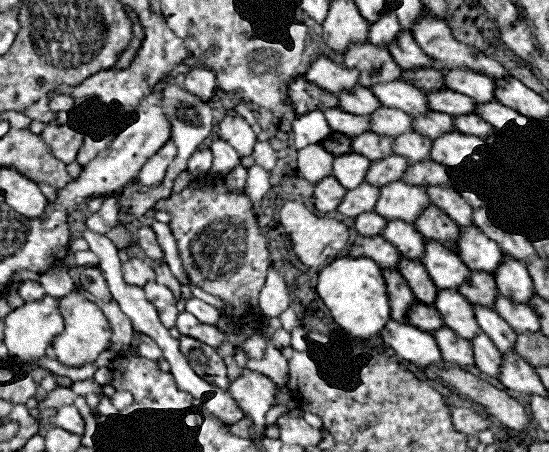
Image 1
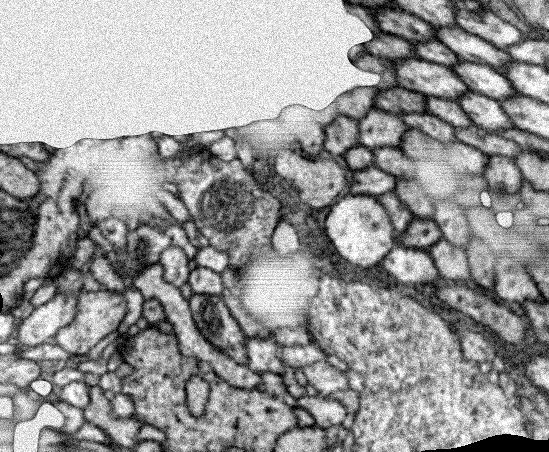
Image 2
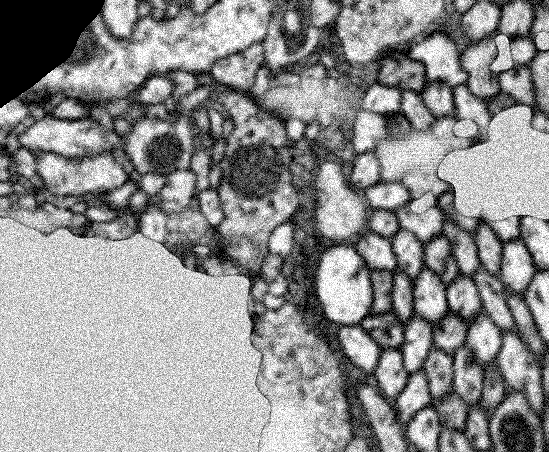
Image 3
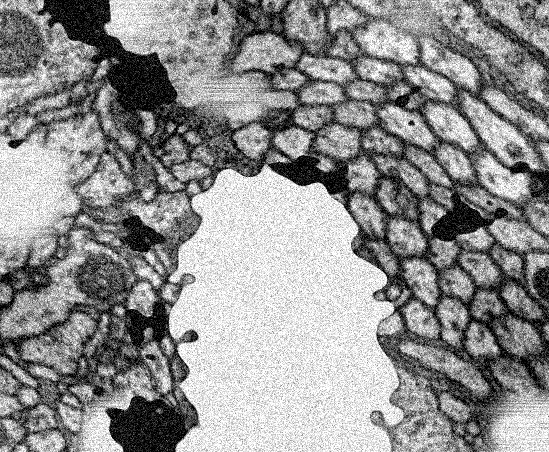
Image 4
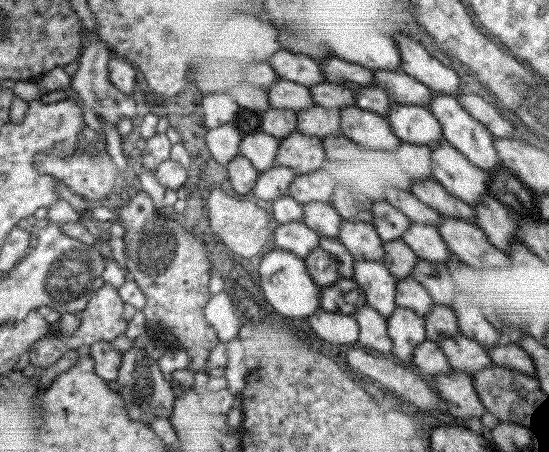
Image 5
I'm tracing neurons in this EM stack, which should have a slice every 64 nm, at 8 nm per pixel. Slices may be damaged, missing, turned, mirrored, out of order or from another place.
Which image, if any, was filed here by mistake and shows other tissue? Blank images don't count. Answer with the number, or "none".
none

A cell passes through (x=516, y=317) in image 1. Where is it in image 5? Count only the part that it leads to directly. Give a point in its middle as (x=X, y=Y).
(x=435, y=277)

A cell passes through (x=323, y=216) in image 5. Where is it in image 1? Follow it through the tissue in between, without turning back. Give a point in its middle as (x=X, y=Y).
(x=406, y=237)

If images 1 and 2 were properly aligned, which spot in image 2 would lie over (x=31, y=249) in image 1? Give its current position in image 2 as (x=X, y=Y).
(x=42, y=251)

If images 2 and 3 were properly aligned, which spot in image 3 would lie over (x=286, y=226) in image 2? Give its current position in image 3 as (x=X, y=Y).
(x=291, y=230)

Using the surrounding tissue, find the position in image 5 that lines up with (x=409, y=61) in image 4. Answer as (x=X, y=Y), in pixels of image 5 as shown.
(x=393, y=72)

